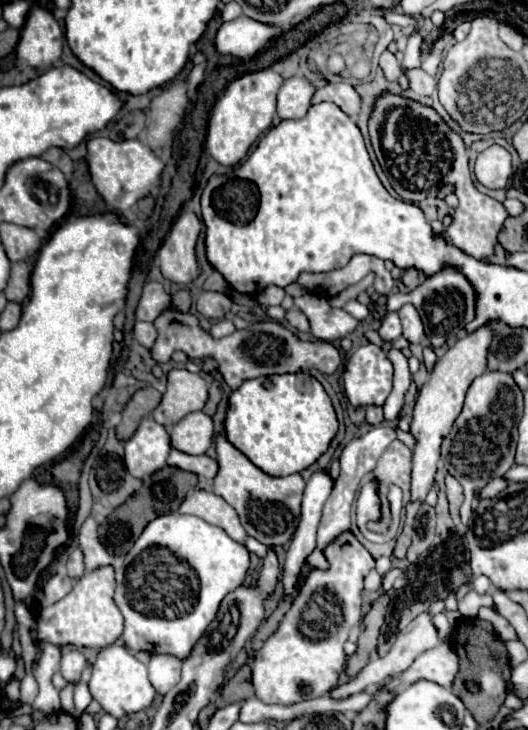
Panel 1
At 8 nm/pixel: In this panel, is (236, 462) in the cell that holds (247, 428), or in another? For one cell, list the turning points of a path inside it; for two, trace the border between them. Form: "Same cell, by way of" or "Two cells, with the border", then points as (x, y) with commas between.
Two cells, with the border (223, 432), (225, 433), (225, 438), (239, 452), (245, 454), (259, 470), (263, 470), (265, 474), (285, 477), (299, 473)

